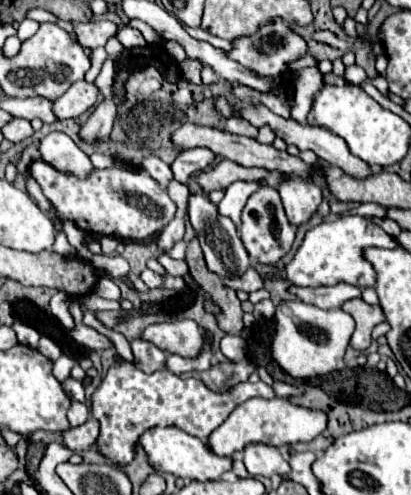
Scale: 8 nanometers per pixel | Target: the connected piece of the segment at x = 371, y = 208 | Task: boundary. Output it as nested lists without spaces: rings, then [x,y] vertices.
[[[362,203],[362,205],[358,205],[358,207],[354,207],[354,209],[348,209],[346,213],[342,213],[342,215],[352,215],[352,213],[356,213],[356,215],[364,215],[364,217],[368,217],[368,215],[376,215],[376,217],[386,217],[386,209],[382,209],[380,205],[376,205],[376,203]]]

